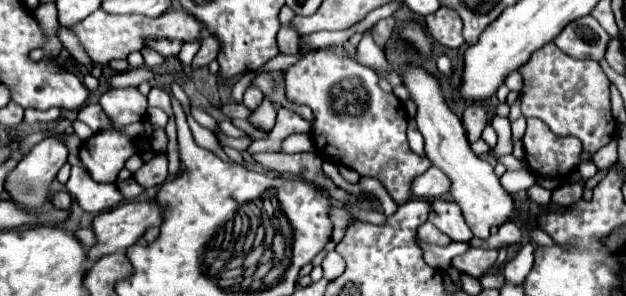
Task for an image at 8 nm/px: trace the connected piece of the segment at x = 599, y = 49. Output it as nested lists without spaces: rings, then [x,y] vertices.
[[[584,16],[570,22],[556,38],[554,44],[574,58],[590,58],[600,62],[604,58],[610,36],[598,24],[596,18]]]

